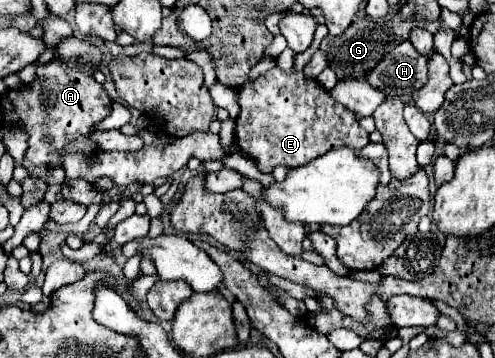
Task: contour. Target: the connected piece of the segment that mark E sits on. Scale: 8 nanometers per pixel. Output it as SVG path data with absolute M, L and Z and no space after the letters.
M272 68L258 80L246 82L242 88L238 88L238 96L240 96L240 116L236 118L234 142L246 156L250 156L258 164L262 172L272 172L274 166L296 168L308 164L310 160L326 154L332 148L348 146L360 150L368 144L368 132L360 128L352 110L340 106L340 102L336 102L330 96L330 92L324 90L316 80L306 82L302 72L296 70L284 72L280 68Z

